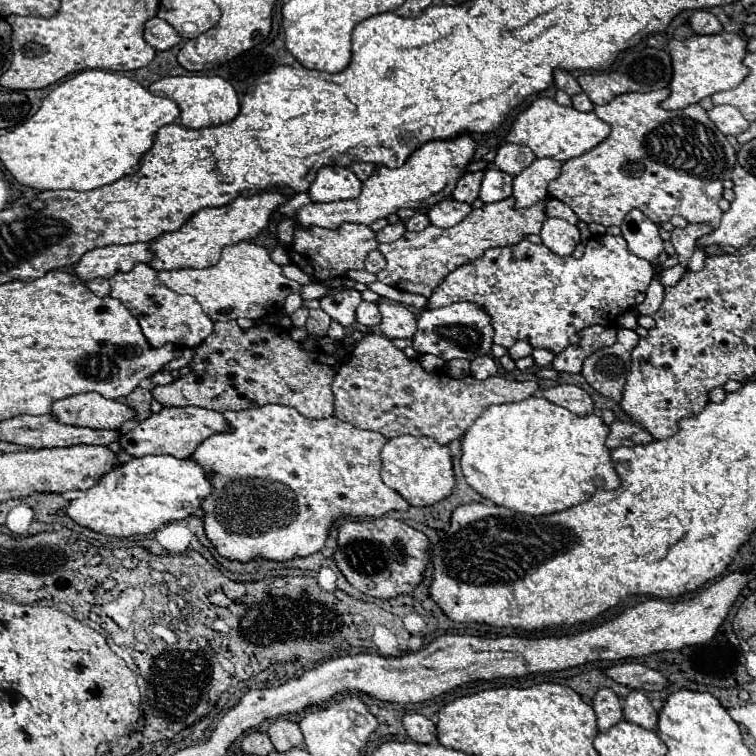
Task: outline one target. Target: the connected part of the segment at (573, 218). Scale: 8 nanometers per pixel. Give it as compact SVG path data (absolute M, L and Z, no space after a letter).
M549 199L547 205L545 205L545 215L547 217L559 217L559 219L565 219L567 223L571 225L577 225L577 215L571 211L571 207L567 207L565 203L557 201L557 199Z

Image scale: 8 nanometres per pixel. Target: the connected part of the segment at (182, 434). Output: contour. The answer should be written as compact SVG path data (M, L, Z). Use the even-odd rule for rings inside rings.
M163 407L157 415L149 415L129 433L119 437L119 445L131 457L145 457L145 455L171 455L177 459L187 459L193 451L203 443L203 439L227 431L227 423L223 421L221 413L201 409L201 407Z

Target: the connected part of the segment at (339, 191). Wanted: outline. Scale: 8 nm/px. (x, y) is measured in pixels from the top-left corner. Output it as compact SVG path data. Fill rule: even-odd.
M329 165L321 167L307 195L315 203L331 203L343 199L355 199L361 193L361 181L347 167Z

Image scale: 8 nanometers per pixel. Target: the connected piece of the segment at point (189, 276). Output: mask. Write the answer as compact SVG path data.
M251 241L223 247L221 259L215 267L159 271L157 279L175 293L193 295L213 321L231 321L239 317L259 321L263 317L271 317L279 313L289 293L297 293L301 289L297 281L291 281L283 275L281 267L271 261L265 247Z

